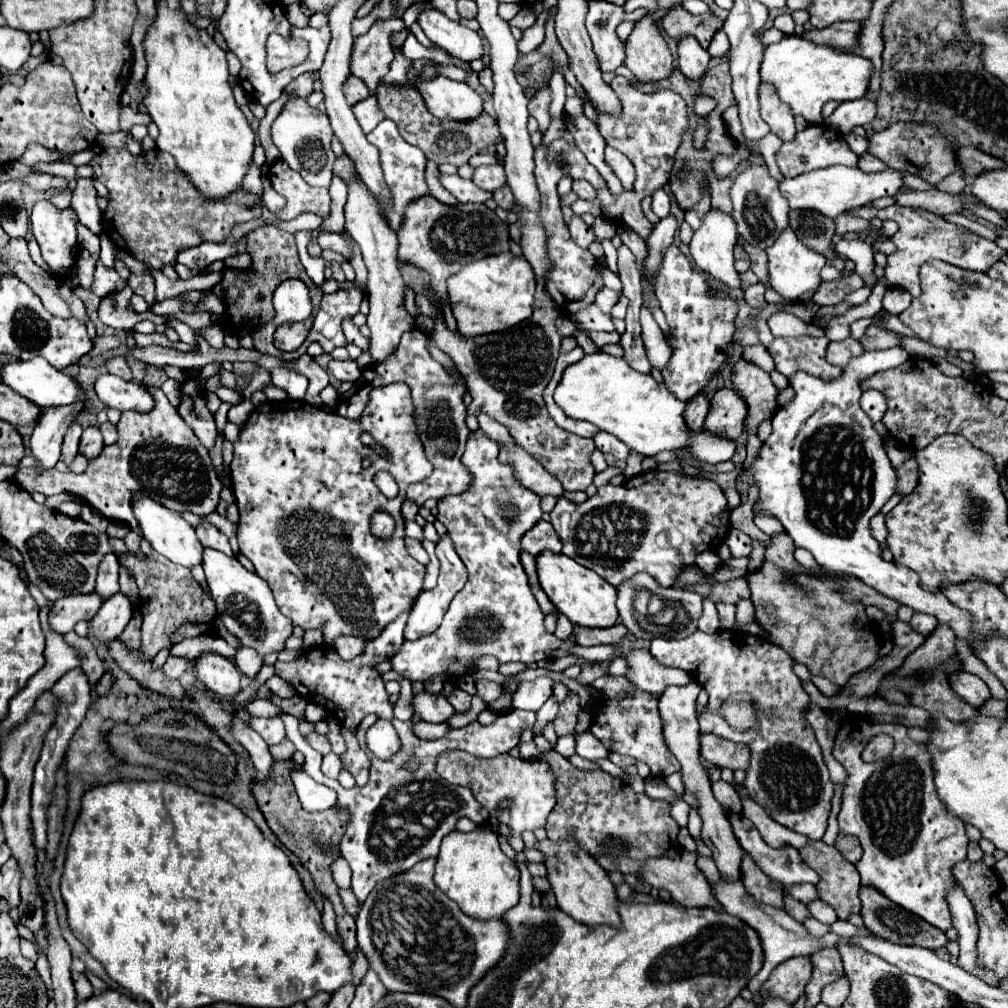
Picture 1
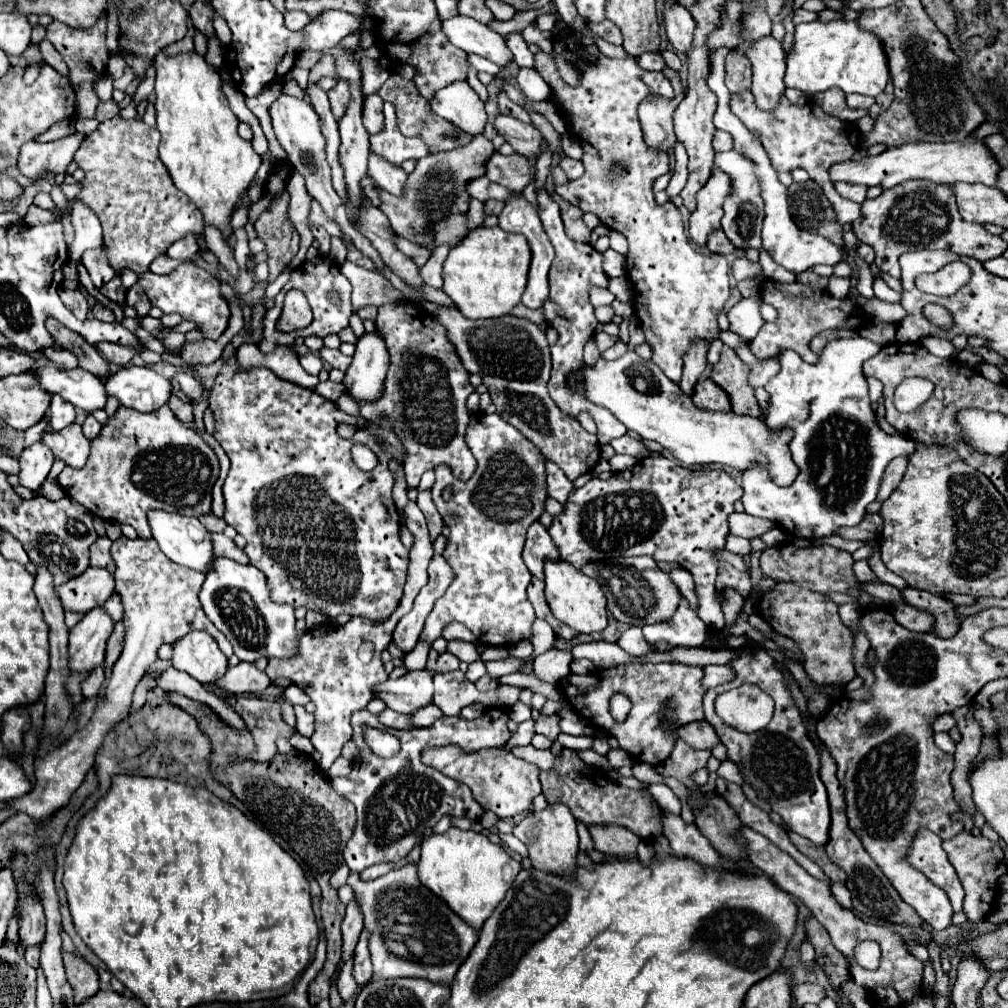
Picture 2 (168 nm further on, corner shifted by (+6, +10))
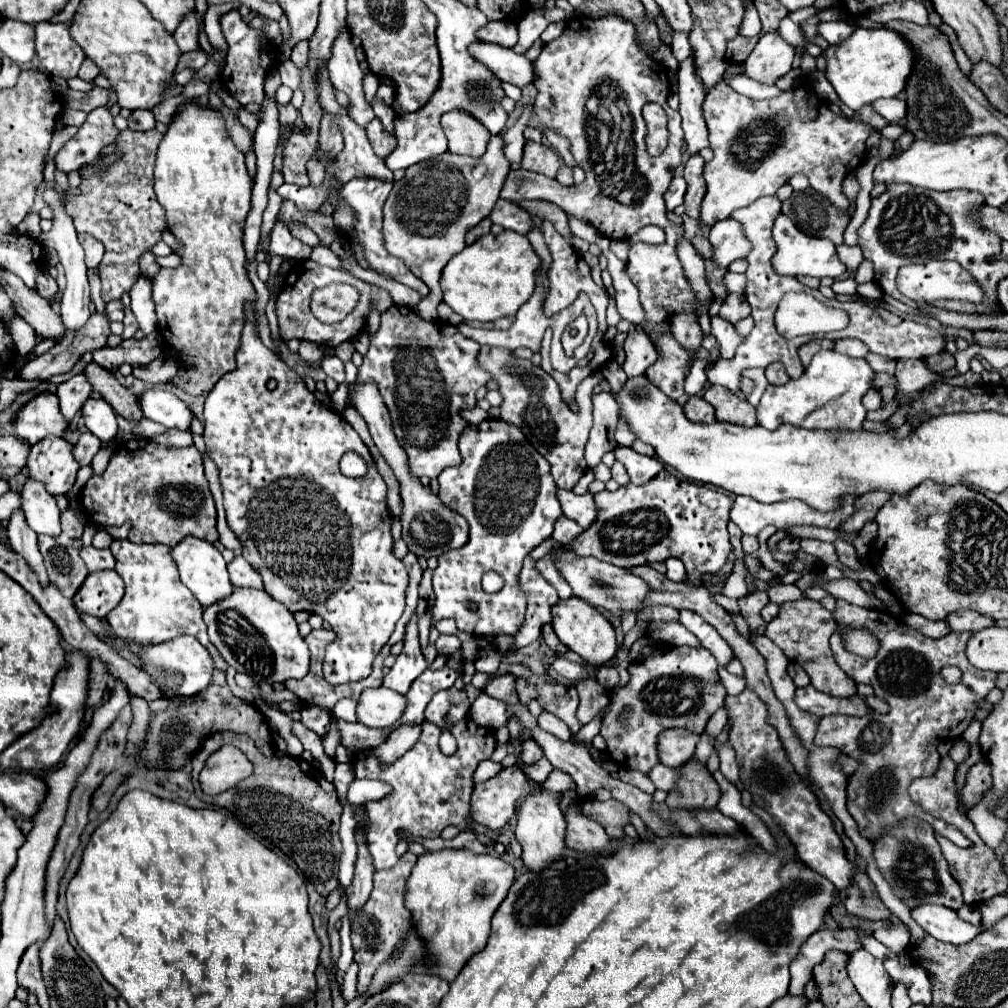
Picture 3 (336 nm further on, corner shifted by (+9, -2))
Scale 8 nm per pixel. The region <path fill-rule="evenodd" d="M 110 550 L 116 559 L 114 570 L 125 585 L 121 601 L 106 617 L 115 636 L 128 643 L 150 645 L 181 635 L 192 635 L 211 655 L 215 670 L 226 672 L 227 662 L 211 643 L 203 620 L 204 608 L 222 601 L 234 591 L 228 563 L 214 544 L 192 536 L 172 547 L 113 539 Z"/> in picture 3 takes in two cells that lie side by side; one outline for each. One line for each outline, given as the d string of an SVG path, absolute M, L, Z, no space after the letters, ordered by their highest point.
M187 536L179 544L172 546L171 556L179 570L180 581L193 593L203 608L222 601L224 597L229 597L234 591L234 585L227 569L228 563L225 563L221 554L214 544L192 536Z
M113 539L110 550L116 559L114 570L119 573L125 585L121 601L106 617L115 636L128 643L150 645L170 641L181 635L192 635L211 655L215 670L226 672L227 662L208 637L208 629L203 620L203 606L180 581L179 570L171 556L172 547Z

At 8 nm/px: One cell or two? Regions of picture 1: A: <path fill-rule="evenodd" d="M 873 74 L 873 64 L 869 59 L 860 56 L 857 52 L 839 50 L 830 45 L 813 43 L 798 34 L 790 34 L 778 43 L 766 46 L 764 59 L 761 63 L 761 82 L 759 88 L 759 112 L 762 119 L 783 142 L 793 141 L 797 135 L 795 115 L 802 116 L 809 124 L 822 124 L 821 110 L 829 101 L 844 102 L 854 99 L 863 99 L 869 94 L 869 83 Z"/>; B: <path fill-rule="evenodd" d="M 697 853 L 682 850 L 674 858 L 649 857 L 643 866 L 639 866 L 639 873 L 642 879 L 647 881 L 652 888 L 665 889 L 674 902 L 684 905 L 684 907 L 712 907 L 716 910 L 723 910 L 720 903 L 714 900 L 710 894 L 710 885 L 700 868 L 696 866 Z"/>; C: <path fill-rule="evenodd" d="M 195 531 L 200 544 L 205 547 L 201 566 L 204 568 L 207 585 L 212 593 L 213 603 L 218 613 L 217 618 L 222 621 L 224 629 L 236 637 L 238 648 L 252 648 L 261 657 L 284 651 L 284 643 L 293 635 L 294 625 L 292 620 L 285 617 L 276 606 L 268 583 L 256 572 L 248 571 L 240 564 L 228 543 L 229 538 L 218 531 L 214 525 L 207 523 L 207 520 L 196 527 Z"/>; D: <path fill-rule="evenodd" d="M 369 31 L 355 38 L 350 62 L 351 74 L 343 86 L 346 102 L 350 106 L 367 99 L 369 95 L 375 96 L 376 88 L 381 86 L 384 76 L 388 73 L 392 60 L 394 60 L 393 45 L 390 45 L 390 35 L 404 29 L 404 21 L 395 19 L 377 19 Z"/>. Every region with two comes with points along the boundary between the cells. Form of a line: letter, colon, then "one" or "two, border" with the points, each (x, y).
A: two, border (762, 83), (770, 83), (777, 95), (794, 115)
B: one
C: two, border (205, 548), (216, 548), (230, 556), (234, 556)
D: two, border (350, 75), (359, 78), (364, 83), (369, 94)

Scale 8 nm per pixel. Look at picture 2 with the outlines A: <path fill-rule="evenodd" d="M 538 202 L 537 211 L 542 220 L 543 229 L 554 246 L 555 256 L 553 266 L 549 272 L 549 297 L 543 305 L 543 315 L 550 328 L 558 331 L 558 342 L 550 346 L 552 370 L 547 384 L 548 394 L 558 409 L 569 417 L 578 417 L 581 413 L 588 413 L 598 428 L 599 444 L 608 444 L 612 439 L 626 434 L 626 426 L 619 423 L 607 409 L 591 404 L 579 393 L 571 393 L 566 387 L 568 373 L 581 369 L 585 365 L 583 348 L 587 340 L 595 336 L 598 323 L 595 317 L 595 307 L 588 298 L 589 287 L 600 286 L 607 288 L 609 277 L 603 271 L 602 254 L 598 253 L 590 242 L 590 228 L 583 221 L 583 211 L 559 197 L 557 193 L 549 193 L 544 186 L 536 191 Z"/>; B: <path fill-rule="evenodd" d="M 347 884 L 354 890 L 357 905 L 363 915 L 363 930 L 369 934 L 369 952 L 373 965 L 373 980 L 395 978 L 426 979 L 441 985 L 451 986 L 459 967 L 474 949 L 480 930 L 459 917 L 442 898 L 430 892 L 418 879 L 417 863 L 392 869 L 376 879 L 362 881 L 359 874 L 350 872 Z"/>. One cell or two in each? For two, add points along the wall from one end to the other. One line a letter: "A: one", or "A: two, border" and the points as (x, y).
A: two, border (551, 194), (552, 199), (559, 207), (564, 232), (573, 240), (588, 243)
B: one

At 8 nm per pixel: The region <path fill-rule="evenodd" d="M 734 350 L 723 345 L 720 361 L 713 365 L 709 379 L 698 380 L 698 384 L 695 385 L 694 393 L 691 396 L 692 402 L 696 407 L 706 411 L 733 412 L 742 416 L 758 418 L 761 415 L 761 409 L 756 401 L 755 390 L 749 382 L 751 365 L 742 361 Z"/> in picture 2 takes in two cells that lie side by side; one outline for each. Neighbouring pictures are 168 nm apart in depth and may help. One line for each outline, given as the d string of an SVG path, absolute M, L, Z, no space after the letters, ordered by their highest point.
M723 345L720 361L713 365L709 378L730 396L733 413L758 418L761 409L749 382L751 365L742 361L734 350Z
M710 378L698 380L691 398L694 405L702 410L732 412L730 396Z

